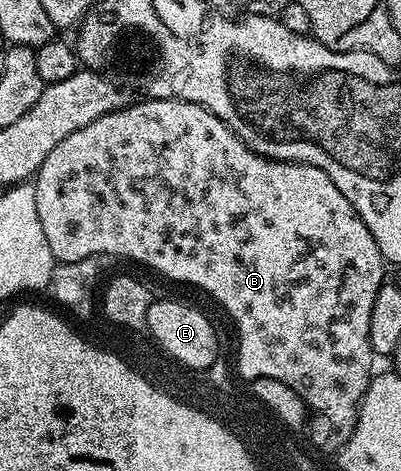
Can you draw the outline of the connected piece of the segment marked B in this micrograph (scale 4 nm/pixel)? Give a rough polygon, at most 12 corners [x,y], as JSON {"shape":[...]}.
{"shape":[[187,101],[33,178],[56,262],[204,289],[334,454],[385,262],[333,179]]}

